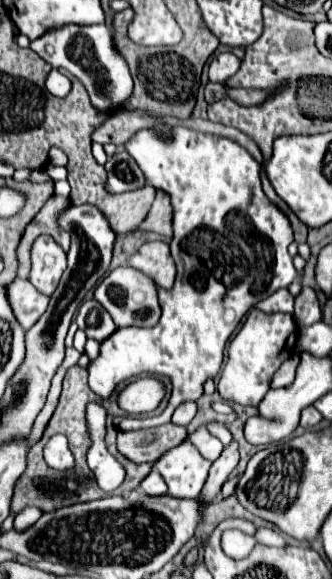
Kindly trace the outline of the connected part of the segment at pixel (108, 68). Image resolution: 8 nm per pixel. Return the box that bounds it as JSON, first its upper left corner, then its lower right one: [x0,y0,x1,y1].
[31,24,133,112]

